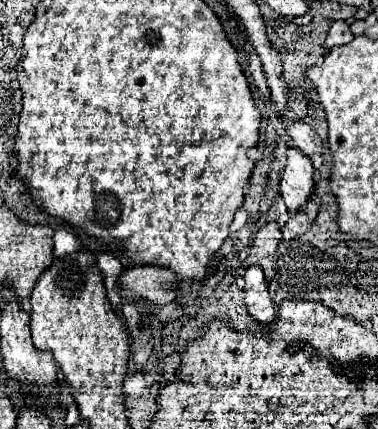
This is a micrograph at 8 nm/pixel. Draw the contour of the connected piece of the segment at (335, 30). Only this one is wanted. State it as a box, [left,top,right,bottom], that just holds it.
[324,20,354,48]

